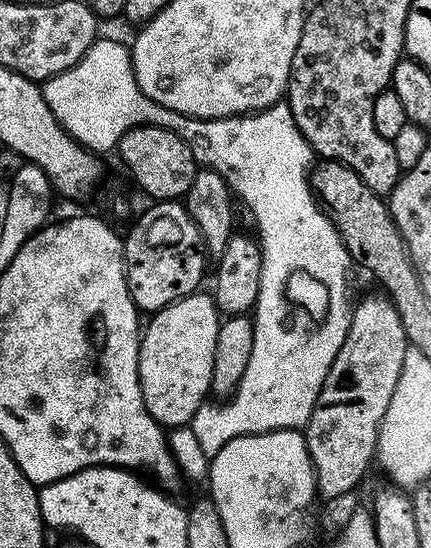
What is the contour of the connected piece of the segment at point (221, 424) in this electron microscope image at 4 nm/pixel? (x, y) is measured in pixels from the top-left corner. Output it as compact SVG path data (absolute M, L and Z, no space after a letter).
M116 40L109 44L93 44L73 68L67 68L43 81L42 91L56 121L85 146L104 144L107 140L112 146L119 145L122 134L140 124L162 126L178 134L178 138L182 138L182 142L190 146L190 154L194 154L200 168L212 168L227 180L235 199L239 203L241 200L248 207L248 212L260 231L258 243L264 261L252 322L254 350L250 354L250 363L246 365L246 374L242 374L242 382L238 382L234 395L227 402L221 403L224 404L221 408L205 402L190 421L194 438L198 438L198 446L202 446L205 457L216 456L218 450L226 446L226 442L239 436L303 429L310 421L323 380L346 341L353 312L353 305L350 302L348 304L348 267L353 267L354 261L338 230L317 204L312 187L308 185L314 153L298 130L287 103L277 102L263 112L227 116L217 120L199 120L197 116L175 112L154 102L140 89L134 78L129 45L119 44Z

